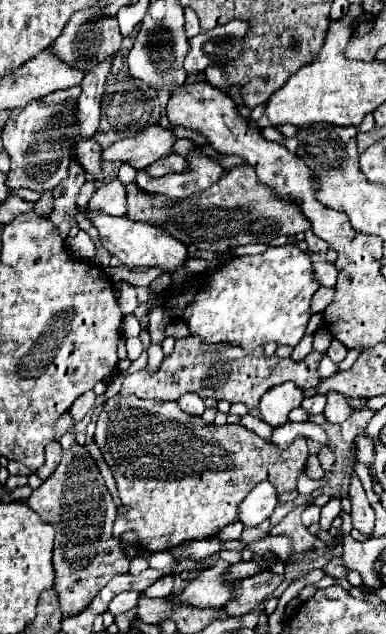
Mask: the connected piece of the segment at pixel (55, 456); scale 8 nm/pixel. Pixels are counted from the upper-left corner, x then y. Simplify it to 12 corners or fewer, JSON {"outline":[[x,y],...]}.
{"outline":[[59,441],[45,449],[45,465],[37,471],[45,479],[57,469],[61,461]]}

